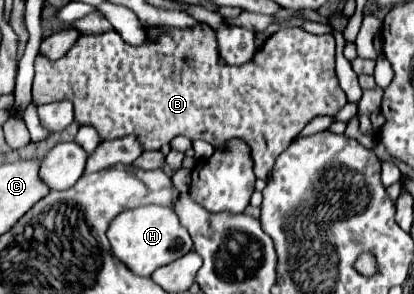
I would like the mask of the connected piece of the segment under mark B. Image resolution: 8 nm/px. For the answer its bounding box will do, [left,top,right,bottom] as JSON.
[33,22,347,182]

